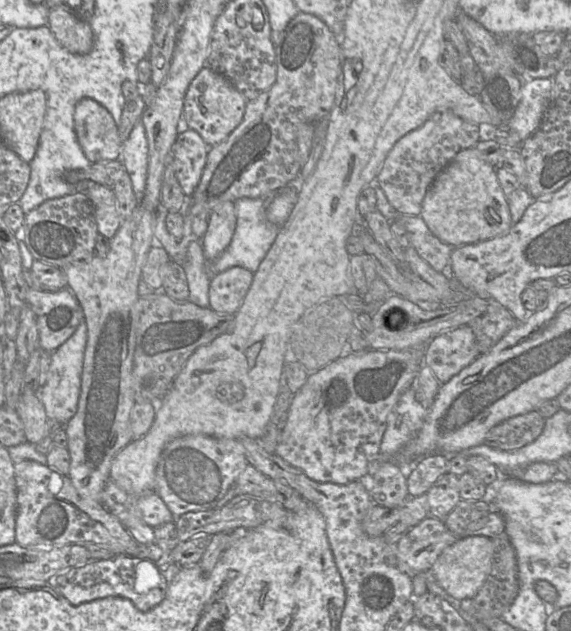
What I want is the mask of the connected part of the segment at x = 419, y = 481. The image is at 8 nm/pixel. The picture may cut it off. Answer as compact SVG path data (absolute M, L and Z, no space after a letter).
M429 454L407 468L407 488L409 497L427 493L436 480L448 473L449 460L442 454Z

